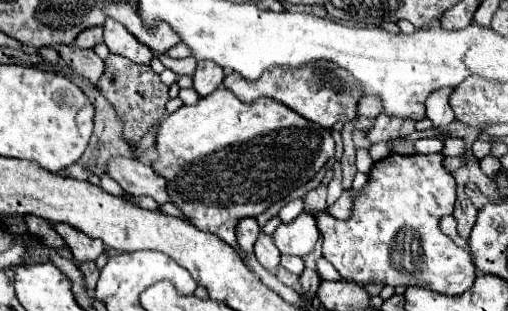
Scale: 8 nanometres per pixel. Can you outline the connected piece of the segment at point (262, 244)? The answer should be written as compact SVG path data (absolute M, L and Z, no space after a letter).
M263 231L259 233L257 241L255 241L255 257L259 259L259 263L269 269L271 273L275 273L275 265L279 265L279 249L273 245L271 235L265 235Z

